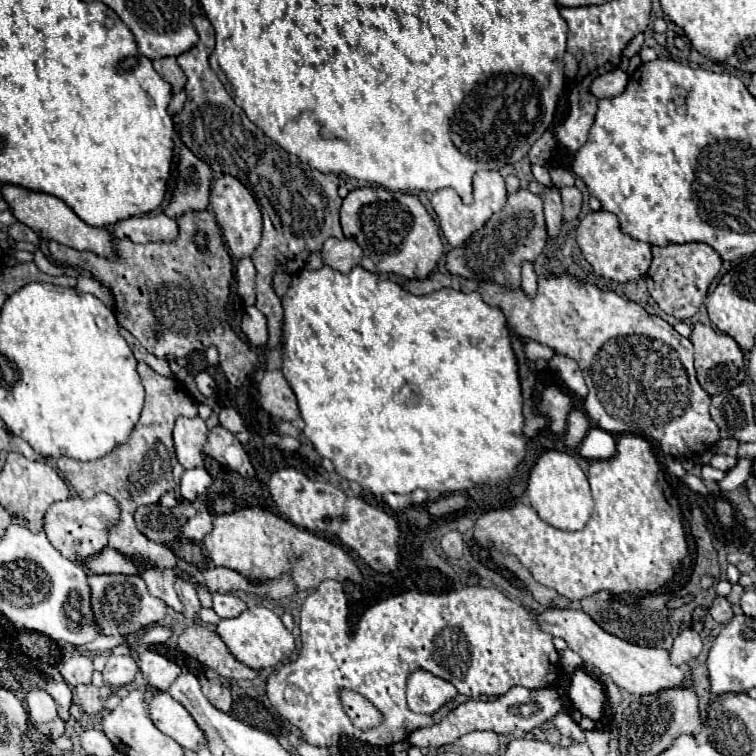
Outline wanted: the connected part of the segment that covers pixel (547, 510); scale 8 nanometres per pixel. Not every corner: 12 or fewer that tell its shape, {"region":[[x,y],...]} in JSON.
{"region":[[567,452],[537,458],[527,498],[559,530],[593,512],[587,476]]}

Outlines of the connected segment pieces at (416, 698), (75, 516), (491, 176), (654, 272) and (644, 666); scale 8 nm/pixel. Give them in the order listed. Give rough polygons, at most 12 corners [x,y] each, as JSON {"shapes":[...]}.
{"shapes":[[[415,670],[407,682],[413,712],[433,714],[455,698],[451,682]],[[109,494],[69,496],[45,514],[49,542],[69,560],[107,546],[119,518]],[[497,170],[473,176],[471,206],[453,188],[431,206],[451,246],[461,246],[507,202]],[[709,244],[653,246],[647,288],[691,318],[721,270]],[[583,610],[535,614],[587,666],[647,696],[689,676],[667,650],[625,642]]]}

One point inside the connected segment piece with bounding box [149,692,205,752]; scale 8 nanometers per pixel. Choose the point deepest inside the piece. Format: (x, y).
(170, 717)

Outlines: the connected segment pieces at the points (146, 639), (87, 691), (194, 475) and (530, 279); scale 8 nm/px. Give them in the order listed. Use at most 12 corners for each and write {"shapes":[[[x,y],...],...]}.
{"shapes":[[[159,624],[147,628],[137,638],[137,646],[165,642],[169,628]],[[79,686],[79,704],[85,712],[97,714],[103,708],[101,688]],[[185,470],[179,482],[183,498],[193,500],[211,486],[207,470]],[[529,262],[523,264],[521,290],[529,298],[537,292],[537,276]]]}

